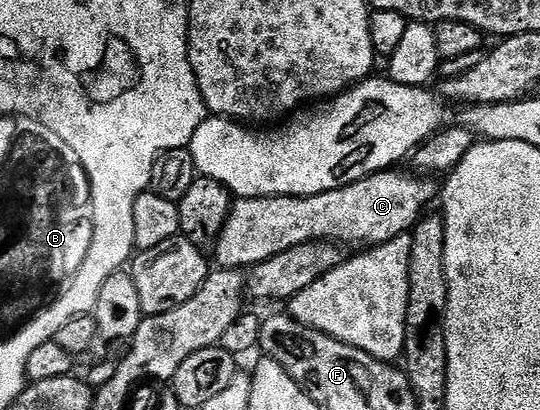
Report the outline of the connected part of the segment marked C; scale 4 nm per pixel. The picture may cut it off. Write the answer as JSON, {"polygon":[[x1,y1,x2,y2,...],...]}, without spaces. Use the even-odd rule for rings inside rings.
{"polygon":[[389,169,366,177,362,181,354,181,342,189,317,195,275,195,236,199,226,217,226,225,222,229,220,240,216,243,214,259,216,258,220,262,217,264,224,269,251,269,278,253,286,253,286,249,294,249,294,245,319,239,341,245,357,243,357,248,367,249,377,247,378,244,390,241,399,235,409,234,429,210,428,202,438,195,438,183,436,185,432,180,435,178,412,175,403,175,400,169]]}

